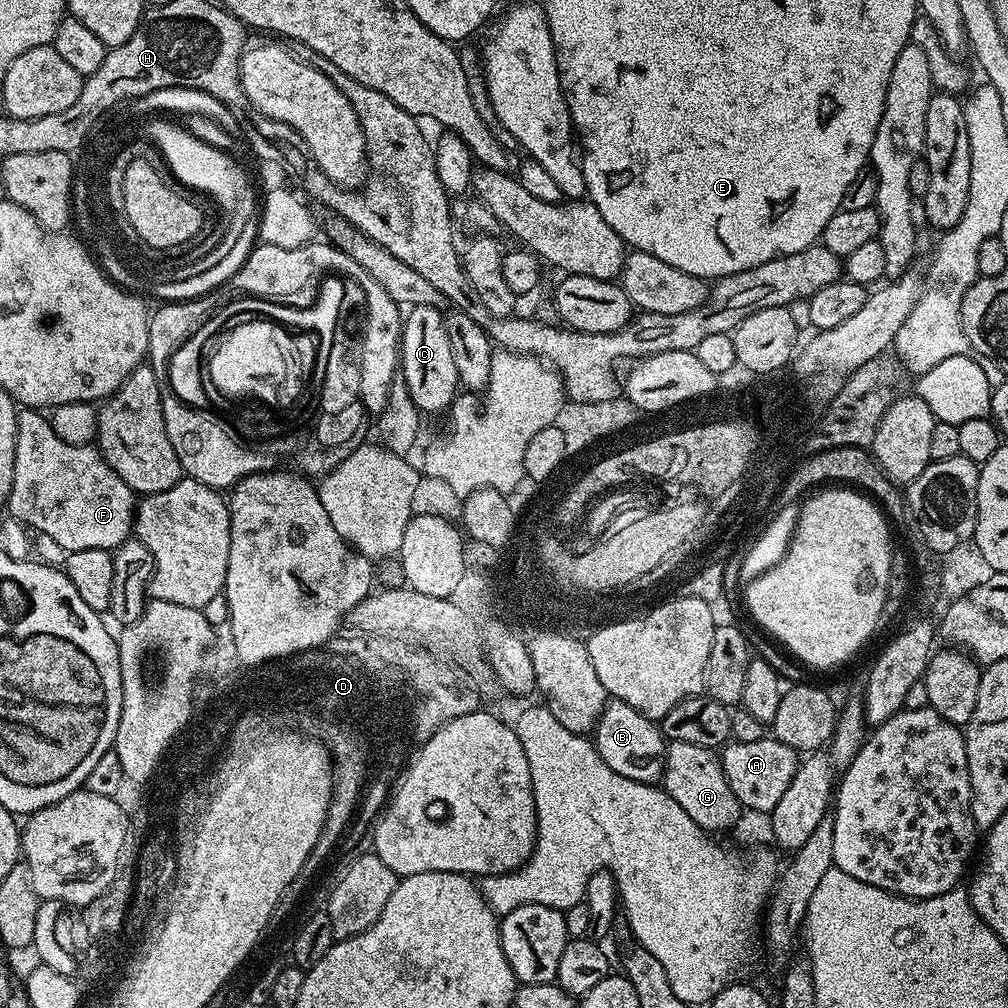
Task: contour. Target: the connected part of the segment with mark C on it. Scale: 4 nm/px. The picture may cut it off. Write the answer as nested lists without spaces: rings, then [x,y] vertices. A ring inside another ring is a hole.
[[[430,305],[408,308],[403,317],[403,328],[399,346],[399,371],[402,373],[406,386],[410,390],[410,398],[414,398],[414,406],[420,408],[421,413],[428,412],[447,413],[451,409],[453,400],[460,388],[460,375],[454,366],[454,357],[450,351],[450,334],[446,334],[445,313]]]

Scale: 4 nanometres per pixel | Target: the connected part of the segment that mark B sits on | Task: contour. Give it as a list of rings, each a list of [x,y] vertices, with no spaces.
[[[609,699],[604,705],[602,714],[596,719],[594,743],[602,762],[606,762],[614,774],[622,774],[622,778],[643,784],[656,784],[663,777],[666,747],[664,735],[657,721],[646,718],[634,710],[634,706],[626,706],[626,702]]]

